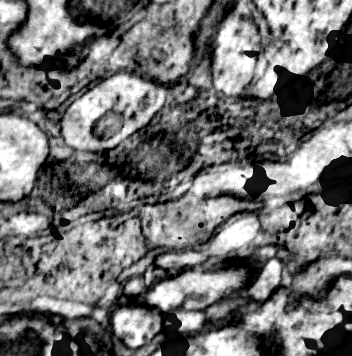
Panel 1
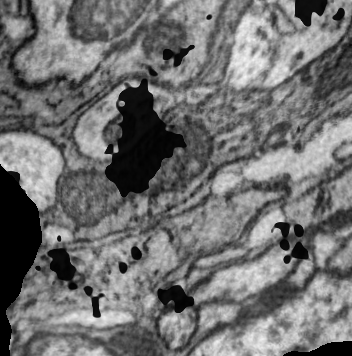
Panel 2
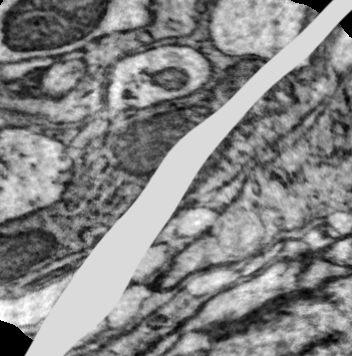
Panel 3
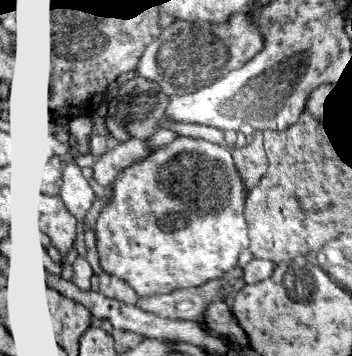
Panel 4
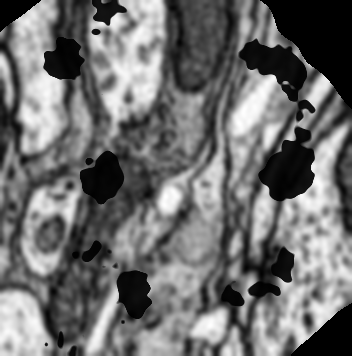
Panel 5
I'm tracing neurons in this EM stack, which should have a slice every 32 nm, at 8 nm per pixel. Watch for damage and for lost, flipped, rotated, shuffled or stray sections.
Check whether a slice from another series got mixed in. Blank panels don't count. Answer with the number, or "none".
4

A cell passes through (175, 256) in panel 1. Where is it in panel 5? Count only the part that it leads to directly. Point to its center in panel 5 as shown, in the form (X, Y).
(237, 245)

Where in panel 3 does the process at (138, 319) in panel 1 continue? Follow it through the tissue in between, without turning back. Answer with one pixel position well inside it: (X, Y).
(351, 252)

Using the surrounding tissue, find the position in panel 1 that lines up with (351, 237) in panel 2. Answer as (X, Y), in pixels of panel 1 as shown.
(320, 251)

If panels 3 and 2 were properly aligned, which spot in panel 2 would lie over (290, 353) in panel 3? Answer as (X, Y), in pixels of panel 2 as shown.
(312, 335)

